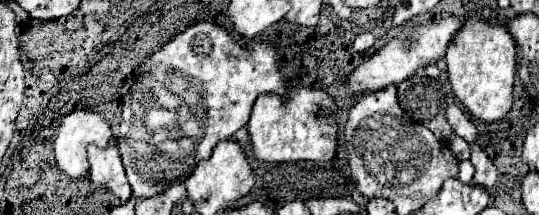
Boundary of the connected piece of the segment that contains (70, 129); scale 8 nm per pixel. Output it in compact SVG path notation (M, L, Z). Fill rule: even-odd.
M74 110L62 120L58 128L58 136L54 140L56 164L70 178L82 178L88 172L86 146L96 144L106 148L112 142L114 132L100 114Z

